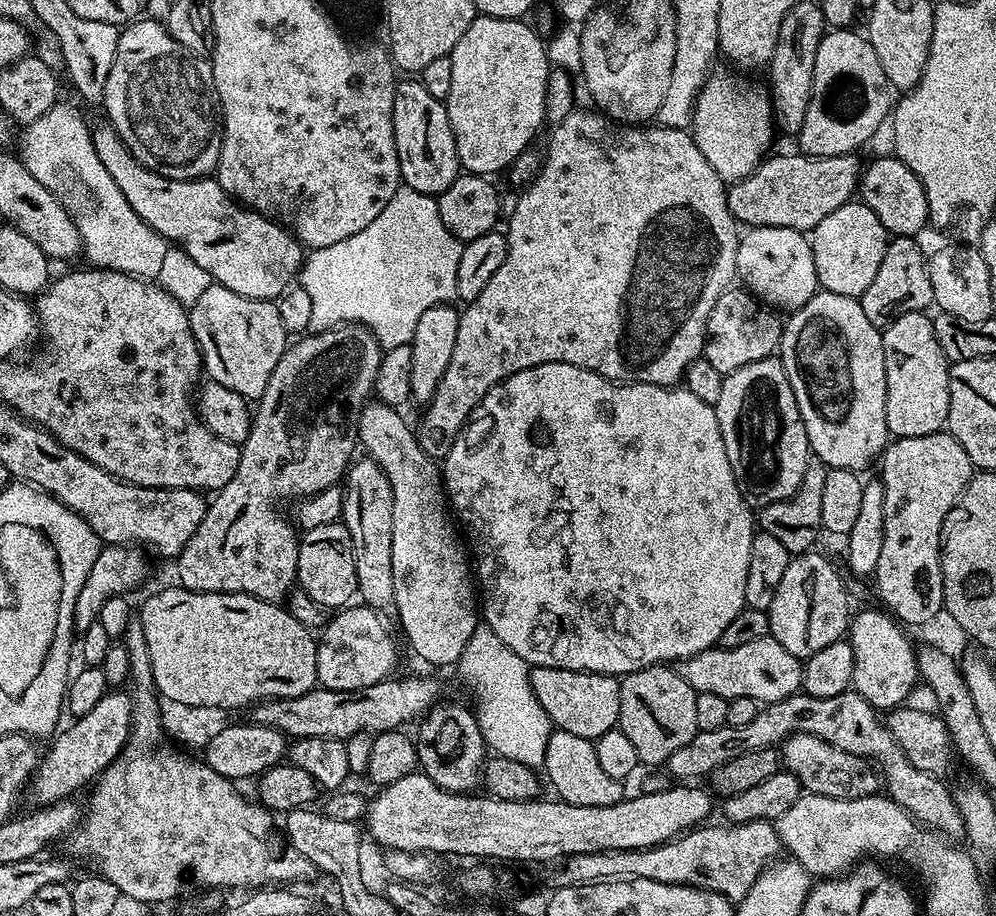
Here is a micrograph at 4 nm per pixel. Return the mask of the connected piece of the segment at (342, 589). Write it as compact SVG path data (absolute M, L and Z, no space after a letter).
M343 522L314 526L314 530L299 537L298 566L296 578L299 591L305 592L325 610L340 610L353 603L357 595L354 550L351 538Z

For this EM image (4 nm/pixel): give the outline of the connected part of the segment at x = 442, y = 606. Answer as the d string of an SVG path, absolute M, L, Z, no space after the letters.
M369 402L361 408L358 417L359 447L368 451L365 452L367 459L373 460L381 468L393 491L394 612L396 616L400 615L400 624L404 627L404 636L409 646L426 663L455 665L478 626L478 592L470 571L469 553L458 539L450 515L441 469L437 461L425 452L417 433L408 429L407 422L400 415L397 409L388 404Z

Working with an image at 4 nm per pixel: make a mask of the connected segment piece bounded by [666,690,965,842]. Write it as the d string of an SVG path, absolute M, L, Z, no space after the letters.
M855 690L834 694L834 698L814 698L813 696L797 694L790 698L782 698L782 702L765 704L759 711L760 713L757 716L750 717L745 724L729 722L718 730L696 732L694 738L690 738L690 742L686 742L686 746L681 746L678 750L674 750L674 754L670 754L666 771L676 779L673 781L696 782L699 781L696 780L699 776L704 776L704 778L711 777L714 770L718 770L726 762L730 762L730 758L738 758L738 754L746 754L750 750L776 748L783 745L788 736L805 732L830 742L830 746L838 746L838 750L852 751L862 759L872 761L879 771L883 791L891 800L898 802L898 806L902 806L907 810L924 827L931 828L933 832L941 832L943 836L948 837L953 842L960 842L965 839L962 814L958 814L953 789L951 787L948 789L941 777L930 774L926 770L918 770L918 766L914 766L914 762L910 762L910 758L906 758L906 754L902 752L902 746L898 746L898 742L894 742L892 730L886 726L881 713L870 702L866 702L866 698L862 698L862 694L858 694Z

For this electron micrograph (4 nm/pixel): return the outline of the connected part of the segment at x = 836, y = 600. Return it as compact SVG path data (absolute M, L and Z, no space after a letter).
M819 551L801 552L793 555L786 566L786 574L782 574L782 582L778 591L774 593L774 602L770 602L767 614L770 618L770 634L790 654L807 658L818 654L822 646L830 646L830 642L841 639L850 627L850 611L848 612L848 592L836 573L836 568L824 556L819 556Z

